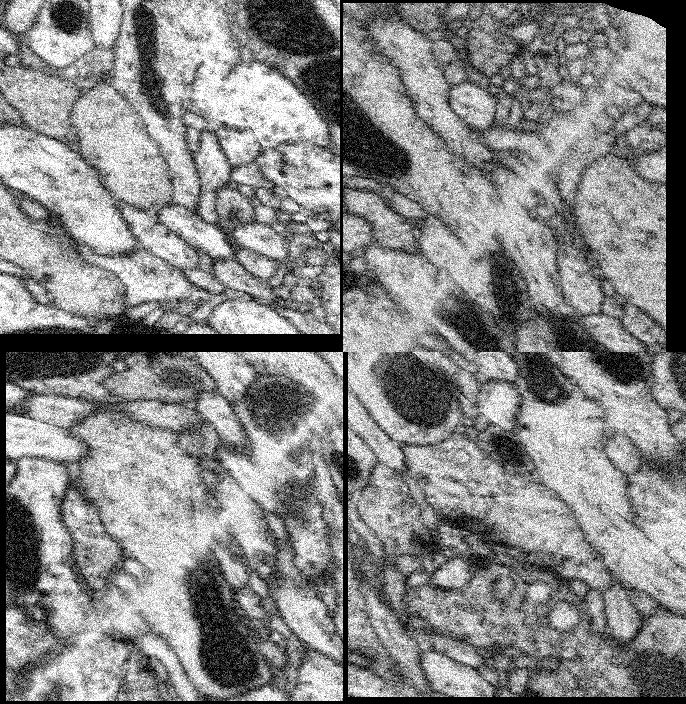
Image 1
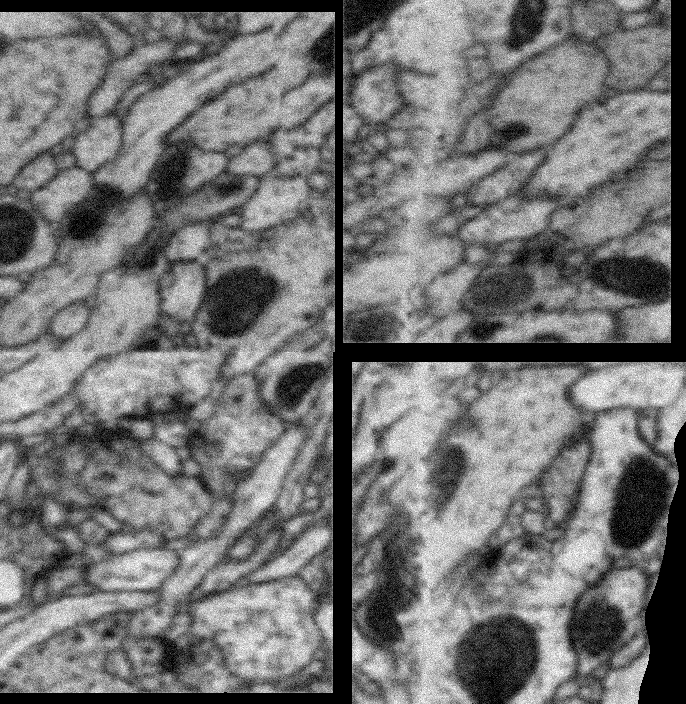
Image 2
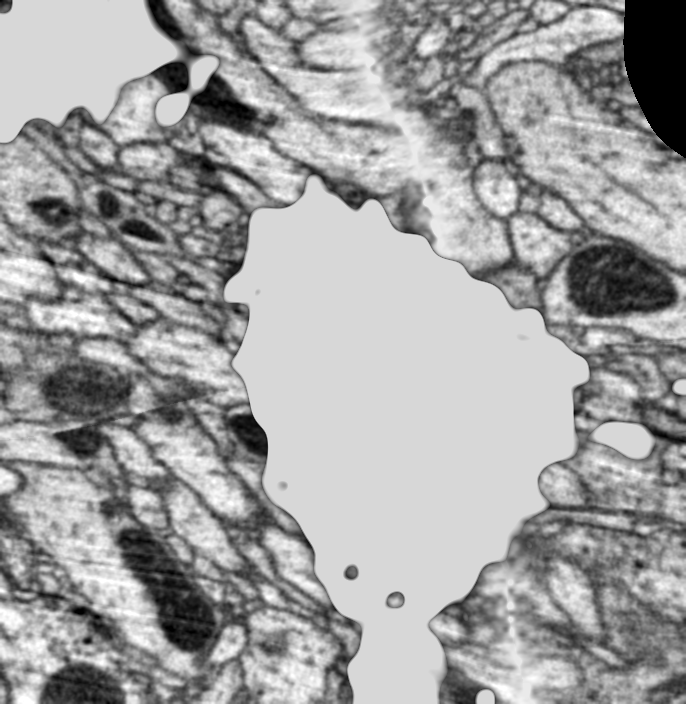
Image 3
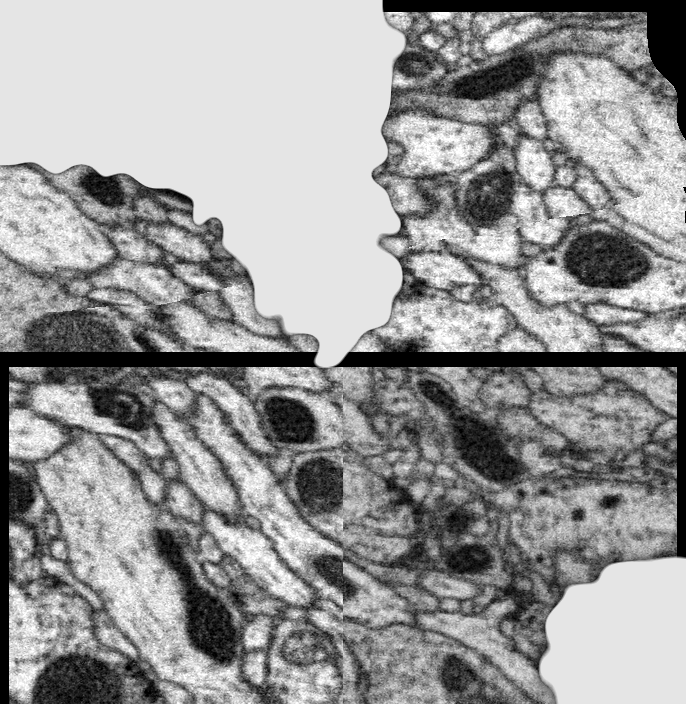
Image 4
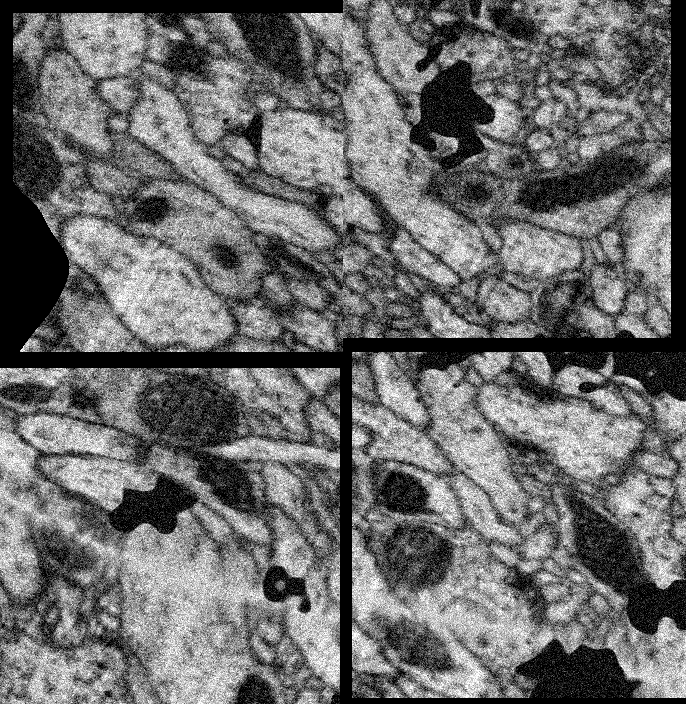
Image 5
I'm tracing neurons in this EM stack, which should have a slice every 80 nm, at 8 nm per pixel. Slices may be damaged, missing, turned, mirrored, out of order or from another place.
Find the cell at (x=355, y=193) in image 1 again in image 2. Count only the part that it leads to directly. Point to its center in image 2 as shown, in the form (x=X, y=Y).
(x=312, y=133)

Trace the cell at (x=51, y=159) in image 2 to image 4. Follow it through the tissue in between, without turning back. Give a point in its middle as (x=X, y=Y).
(x=589, y=190)

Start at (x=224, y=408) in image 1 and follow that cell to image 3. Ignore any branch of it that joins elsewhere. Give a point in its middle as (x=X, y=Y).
(x=133, y=455)

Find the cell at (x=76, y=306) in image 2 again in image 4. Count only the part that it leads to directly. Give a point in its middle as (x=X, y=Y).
(x=518, y=345)

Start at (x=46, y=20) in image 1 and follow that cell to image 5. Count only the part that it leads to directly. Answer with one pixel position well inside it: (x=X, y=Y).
(x=103, y=31)

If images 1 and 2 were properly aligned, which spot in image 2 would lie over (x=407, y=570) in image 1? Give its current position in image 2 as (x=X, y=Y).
(x=218, y=475)

